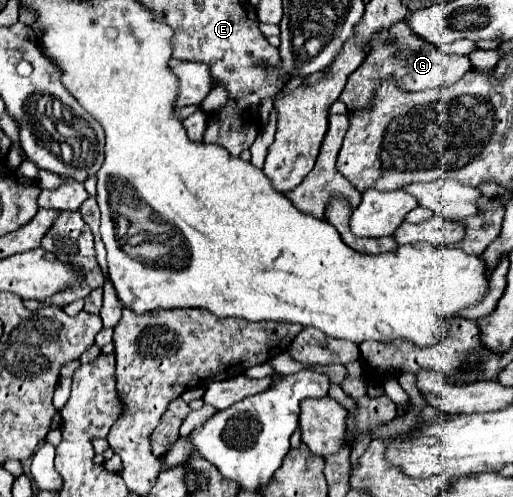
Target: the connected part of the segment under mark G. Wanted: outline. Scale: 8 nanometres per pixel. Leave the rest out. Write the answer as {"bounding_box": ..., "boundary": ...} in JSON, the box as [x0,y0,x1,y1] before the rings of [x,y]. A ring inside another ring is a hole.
{"bounding_box":[338,18,472,112],"boundary":[[[406,18],[392,24],[390,28],[374,32],[368,44],[370,44],[370,50],[366,52],[364,62],[348,76],[346,86],[342,94],[338,96],[338,100],[348,106],[348,112],[370,108],[376,98],[378,86],[386,82],[388,78],[392,78],[396,86],[404,92],[420,92],[428,88],[452,86],[456,80],[460,80],[460,76],[464,76],[472,68],[468,56],[442,54],[432,42],[426,42],[424,38],[416,36],[410,30]]]}

